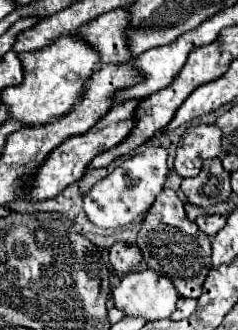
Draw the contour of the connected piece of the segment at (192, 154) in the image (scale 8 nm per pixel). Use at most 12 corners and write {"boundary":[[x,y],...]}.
{"boundary":[[218,125],[190,127],[176,149],[174,169],[198,175],[222,155]]}

